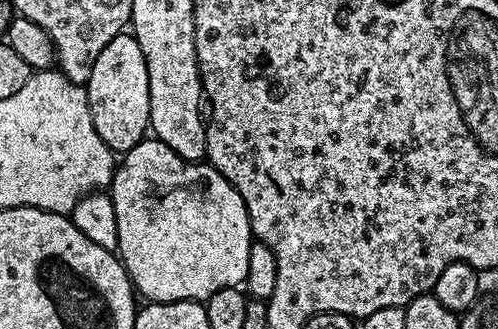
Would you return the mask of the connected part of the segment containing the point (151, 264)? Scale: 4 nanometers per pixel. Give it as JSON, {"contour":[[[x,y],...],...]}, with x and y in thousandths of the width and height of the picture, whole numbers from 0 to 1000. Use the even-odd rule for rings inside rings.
{"contour":[[[289,422],[275,444],[263,447],[247,465],[239,498],[233,505],[223,565],[223,596],[231,617],[231,666],[239,690],[239,726],[235,729],[233,766],[239,772],[243,802],[259,830],[259,851],[267,857],[267,875],[277,894],[291,900],[289,912],[299,921],[319,915],[400,915],[410,918],[412,906],[424,900],[442,878],[466,878],[482,869],[496,836],[496,799],[500,796],[500,748],[512,723],[508,699],[500,690],[500,657],[496,629],[472,581],[472,568],[444,523],[430,514],[418,495],[406,502],[378,502],[363,465],[353,465],[343,447],[335,447],[313,422]]]}

